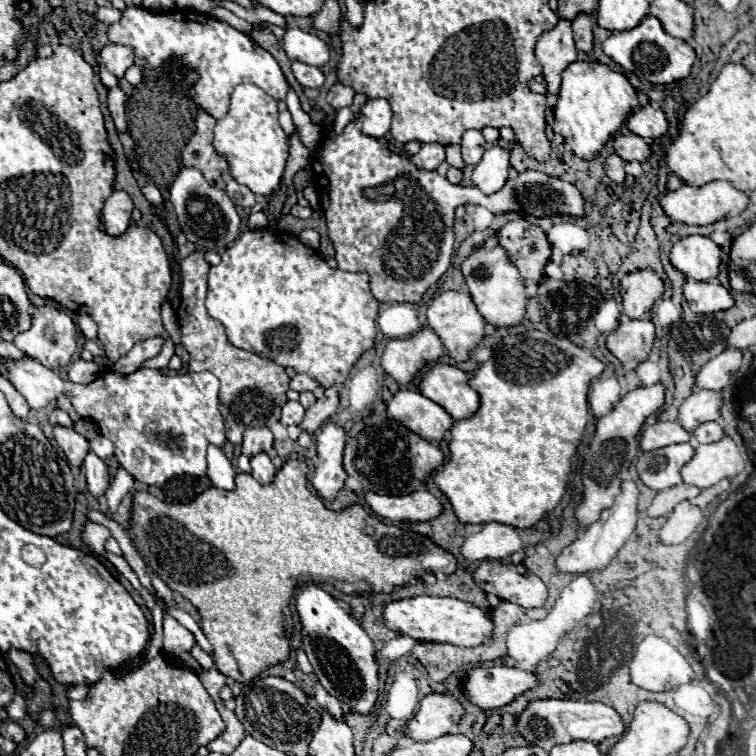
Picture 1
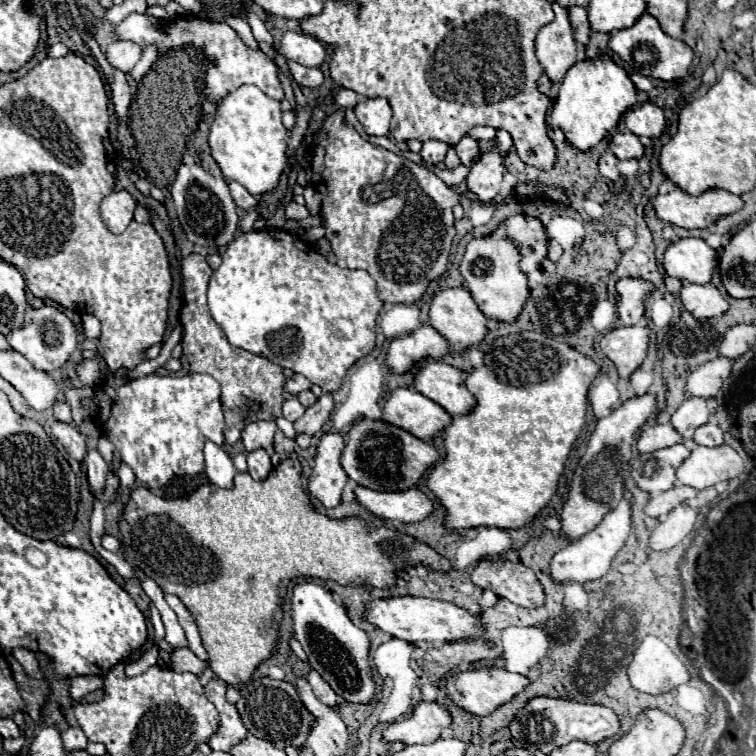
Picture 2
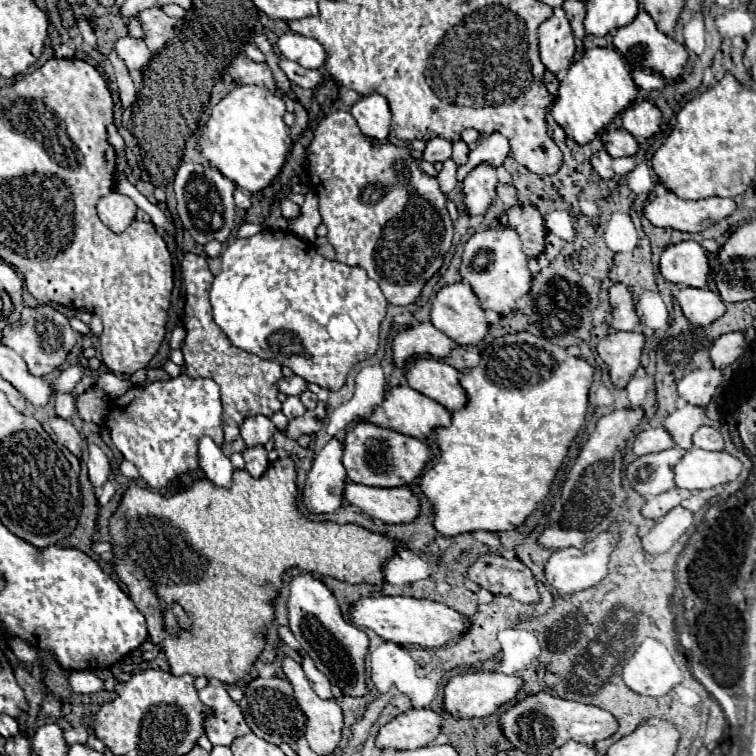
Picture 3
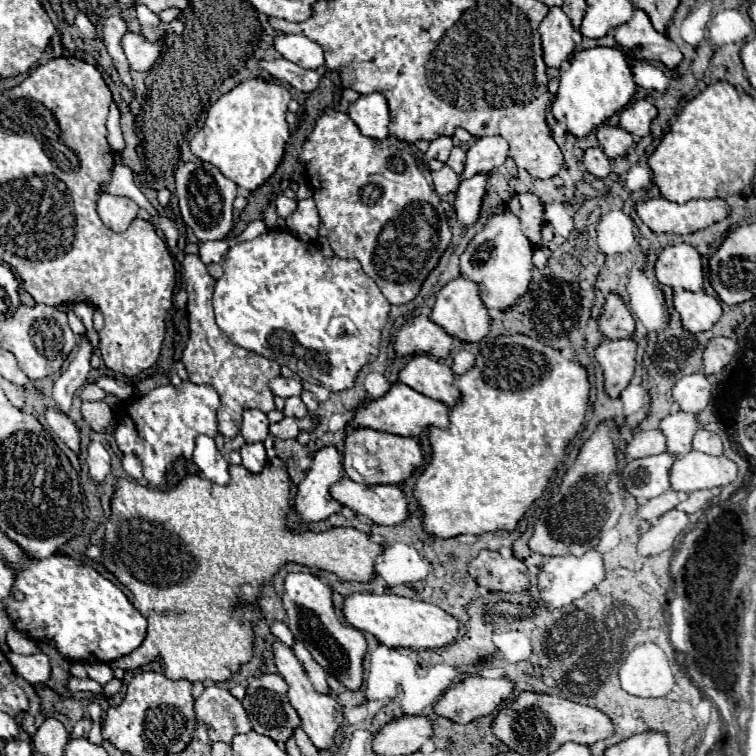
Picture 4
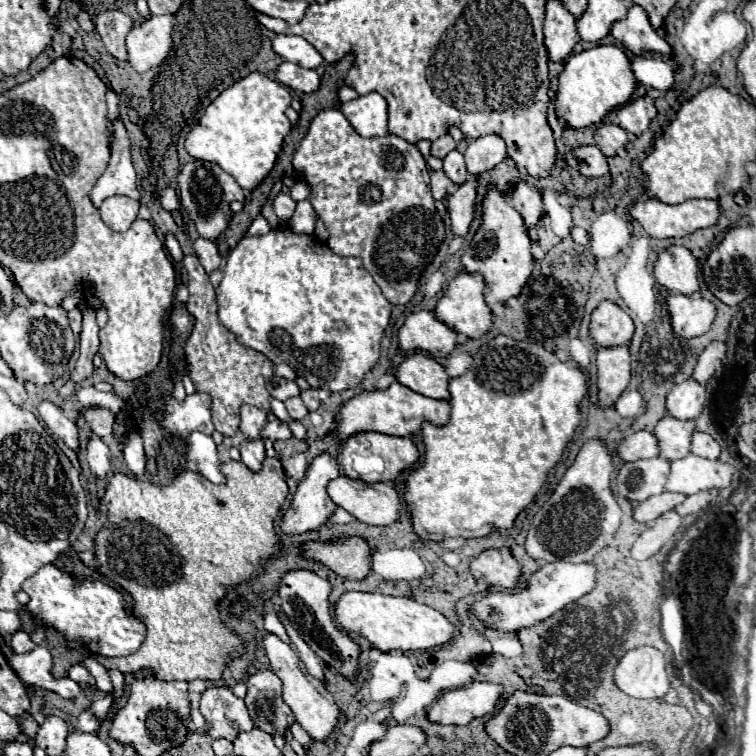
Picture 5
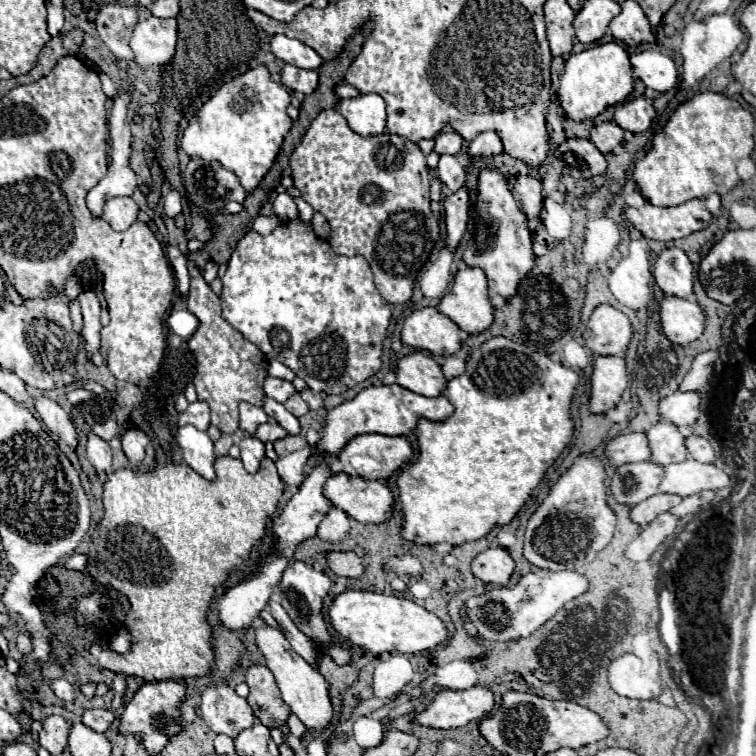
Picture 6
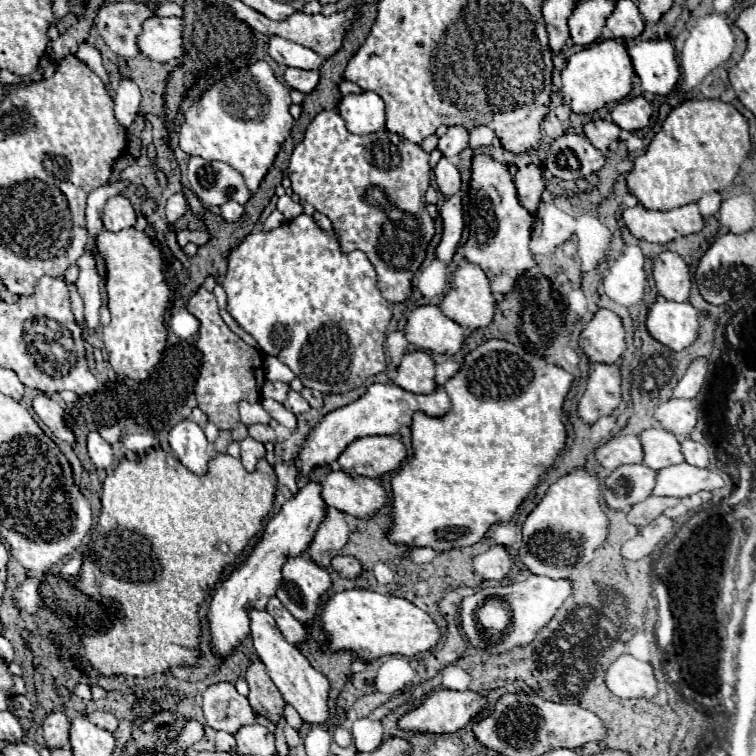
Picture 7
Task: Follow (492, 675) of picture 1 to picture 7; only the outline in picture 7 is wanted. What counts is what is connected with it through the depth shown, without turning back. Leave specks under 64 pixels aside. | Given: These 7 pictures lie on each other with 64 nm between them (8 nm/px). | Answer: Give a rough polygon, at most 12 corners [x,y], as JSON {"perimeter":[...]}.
{"perimeter":[[440,688],[398,720],[412,734],[452,734],[482,710],[476,692]]}

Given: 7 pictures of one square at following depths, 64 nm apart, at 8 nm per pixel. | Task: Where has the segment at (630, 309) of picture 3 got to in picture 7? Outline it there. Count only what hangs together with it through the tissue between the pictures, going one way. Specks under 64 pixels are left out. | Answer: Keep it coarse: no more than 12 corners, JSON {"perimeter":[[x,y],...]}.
{"perimeter":[[598,310],[578,342],[590,362],[616,364],[626,350],[622,320]]}

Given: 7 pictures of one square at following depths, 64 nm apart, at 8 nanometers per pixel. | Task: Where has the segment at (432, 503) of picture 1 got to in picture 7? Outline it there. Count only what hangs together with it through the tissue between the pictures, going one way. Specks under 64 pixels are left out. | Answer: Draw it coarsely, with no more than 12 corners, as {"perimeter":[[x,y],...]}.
{"perimeter":[[330,470],[326,506],[370,518],[384,504],[380,482]]}

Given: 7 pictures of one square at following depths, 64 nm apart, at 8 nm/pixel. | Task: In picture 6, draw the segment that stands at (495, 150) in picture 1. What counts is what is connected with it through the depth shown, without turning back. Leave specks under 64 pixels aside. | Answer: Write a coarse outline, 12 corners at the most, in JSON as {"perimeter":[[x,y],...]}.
{"perimeter":[[460,188],[442,202],[446,250],[466,232],[468,190]]}

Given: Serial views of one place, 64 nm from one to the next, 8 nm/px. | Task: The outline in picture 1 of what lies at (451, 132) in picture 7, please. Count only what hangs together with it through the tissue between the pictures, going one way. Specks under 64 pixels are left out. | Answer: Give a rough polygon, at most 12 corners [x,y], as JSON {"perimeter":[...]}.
{"perimeter":[[422,144],[412,162],[424,170],[436,170],[444,162],[444,146]]}

